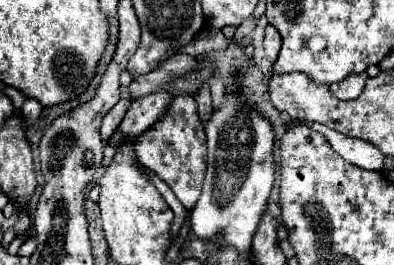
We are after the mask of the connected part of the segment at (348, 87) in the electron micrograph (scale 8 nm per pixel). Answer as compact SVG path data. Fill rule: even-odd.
M361 73L361 75L349 75L345 81L333 83L329 89L331 89L333 97L351 101L351 99L357 99L363 93L365 81L367 81L367 75L365 73Z

